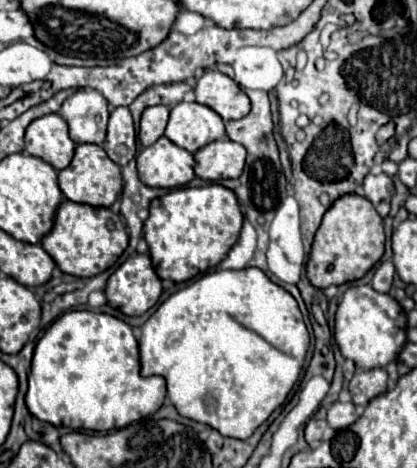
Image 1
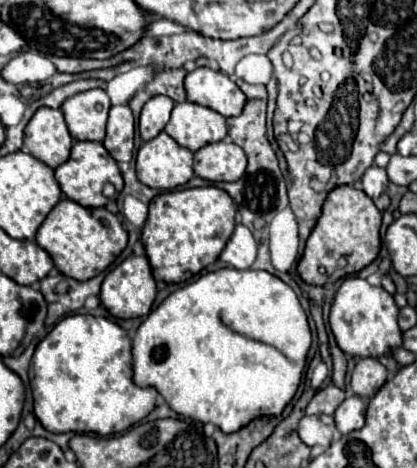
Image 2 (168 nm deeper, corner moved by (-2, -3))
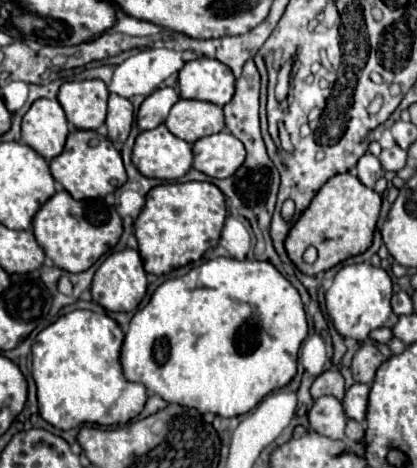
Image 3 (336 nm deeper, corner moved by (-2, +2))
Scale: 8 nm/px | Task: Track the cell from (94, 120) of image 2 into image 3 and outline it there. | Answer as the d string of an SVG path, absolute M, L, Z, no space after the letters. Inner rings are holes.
M102 80L66 82L58 92L58 102L74 128L98 130L106 120L108 88Z

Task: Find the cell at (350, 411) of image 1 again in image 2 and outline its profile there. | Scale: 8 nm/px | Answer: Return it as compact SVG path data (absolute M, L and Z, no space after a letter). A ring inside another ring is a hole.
M350 395L342 401L342 405L336 409L334 419L336 419L336 427L340 433L350 433L356 431L364 425L364 415L366 415L366 403L362 397L358 395Z

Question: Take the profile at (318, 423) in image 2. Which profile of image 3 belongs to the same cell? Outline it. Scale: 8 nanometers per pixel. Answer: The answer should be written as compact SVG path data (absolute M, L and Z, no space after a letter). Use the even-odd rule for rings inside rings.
M322 396L314 402L314 406L308 410L310 430L318 432L332 440L344 438L346 428L346 416L342 410L342 404L334 396Z

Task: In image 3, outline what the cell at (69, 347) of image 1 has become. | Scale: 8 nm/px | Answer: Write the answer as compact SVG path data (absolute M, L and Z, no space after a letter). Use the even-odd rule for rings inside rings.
M74 310L44 328L32 344L32 376L37 388L40 416L60 430L82 424L124 426L136 418L146 400L146 388L128 382L120 366L124 334L106 314Z

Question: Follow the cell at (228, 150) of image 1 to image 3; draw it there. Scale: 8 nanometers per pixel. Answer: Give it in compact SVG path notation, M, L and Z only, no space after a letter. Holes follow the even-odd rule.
M230 132L200 138L192 146L194 168L212 178L230 178L244 162L246 150Z

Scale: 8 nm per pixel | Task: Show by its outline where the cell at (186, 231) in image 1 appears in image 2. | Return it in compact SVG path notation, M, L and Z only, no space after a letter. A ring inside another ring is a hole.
M194 187L166 191L150 201L150 213L142 229L142 245L156 281L184 283L214 263L234 231L236 207L230 195L218 187Z

